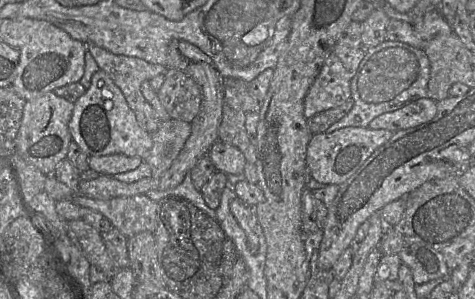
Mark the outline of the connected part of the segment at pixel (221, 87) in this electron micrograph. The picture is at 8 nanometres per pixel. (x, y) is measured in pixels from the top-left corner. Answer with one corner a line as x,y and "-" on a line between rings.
174,39
169,43
165,67
178,69
192,77
201,87
202,103
198,115
191,123
192,131
185,146
159,180
158,190
161,191
170,190
180,185
186,174
195,167
202,157
208,154
212,145
219,140
219,126
223,115
225,90
225,78
220,75
213,60
188,41

